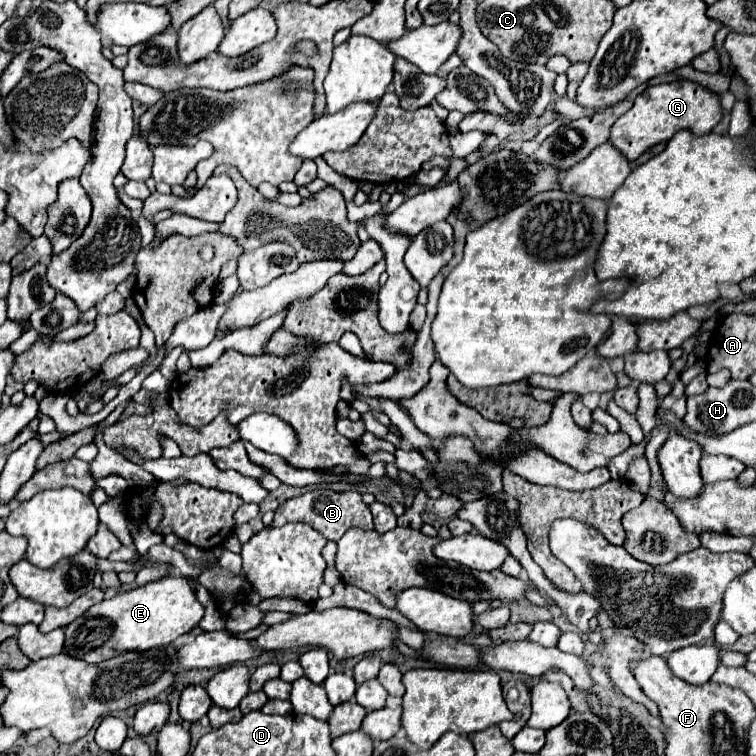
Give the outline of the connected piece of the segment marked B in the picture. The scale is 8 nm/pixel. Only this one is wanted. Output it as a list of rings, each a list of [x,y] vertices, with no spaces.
[[[316,489],[316,491],[310,491],[310,493],[304,493],[300,497],[294,497],[294,499],[288,499],[286,503],[282,503],[278,509],[276,509],[276,515],[274,515],[274,521],[270,527],[280,527],[280,525],[286,525],[286,523],[308,523],[310,527],[314,527],[318,533],[322,533],[326,539],[330,541],[336,541],[340,539],[348,529],[352,527],[360,527],[360,529],[374,529],[374,523],[372,523],[372,515],[370,515],[370,509],[368,505],[362,501],[362,495],[358,491],[344,491],[344,493],[338,493],[338,491],[330,491],[330,489]]]

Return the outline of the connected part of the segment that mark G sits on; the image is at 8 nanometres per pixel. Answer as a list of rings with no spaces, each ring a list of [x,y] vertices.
[[[686,79],[676,83],[662,83],[644,89],[634,99],[634,107],[626,111],[620,119],[616,119],[616,123],[612,125],[608,141],[632,163],[648,147],[662,141],[670,141],[676,131],[688,129],[694,135],[706,135],[718,125],[720,119],[722,119],[722,109],[716,93]]]

